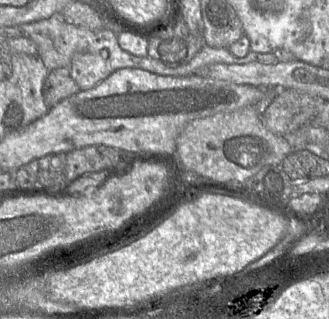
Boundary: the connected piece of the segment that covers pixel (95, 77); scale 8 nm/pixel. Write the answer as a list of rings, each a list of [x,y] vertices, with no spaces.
[[[76,53],[69,66],[70,75],[80,90],[88,90],[111,74],[108,60],[96,53]]]

